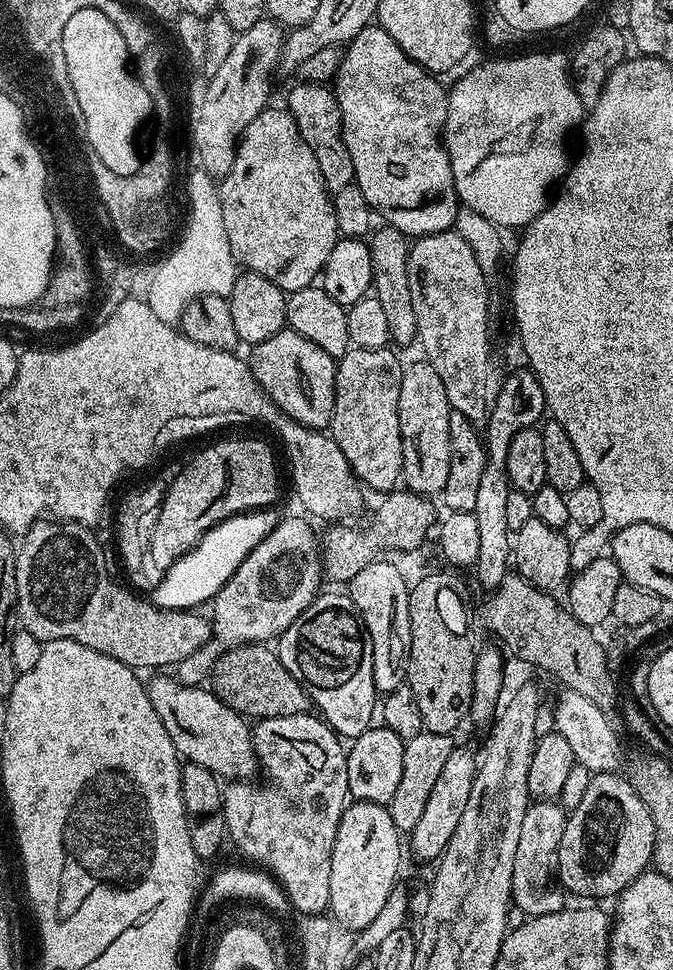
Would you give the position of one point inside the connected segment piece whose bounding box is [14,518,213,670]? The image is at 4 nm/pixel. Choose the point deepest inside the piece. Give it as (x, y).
(63, 592)

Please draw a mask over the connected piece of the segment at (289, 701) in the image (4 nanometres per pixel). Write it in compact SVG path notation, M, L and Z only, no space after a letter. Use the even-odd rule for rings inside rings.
M265 643L239 644L238 647L228 648L211 668L211 691L215 692L222 703L245 718L299 716L313 711L312 700L298 678L294 678L294 674L282 666L279 653Z

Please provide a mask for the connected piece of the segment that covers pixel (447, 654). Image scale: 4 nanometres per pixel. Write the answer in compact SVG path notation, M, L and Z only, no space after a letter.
M448 572L422 577L411 585L408 594L410 650L406 683L414 690L418 710L422 710L424 731L434 734L455 733L455 728L469 719L476 681L477 649L472 648L468 637L468 600L459 578Z

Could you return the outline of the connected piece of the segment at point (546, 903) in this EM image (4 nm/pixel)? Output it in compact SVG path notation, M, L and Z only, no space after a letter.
M553 801L531 803L522 818L517 853L514 854L511 894L513 905L520 907L527 917L560 912L565 907L565 893L556 885L556 864L566 820L562 806Z

